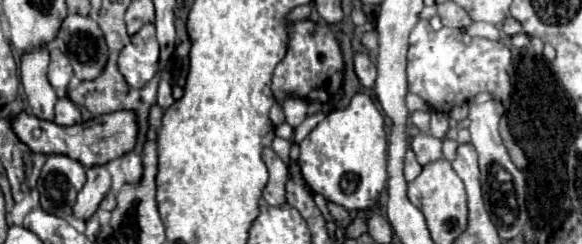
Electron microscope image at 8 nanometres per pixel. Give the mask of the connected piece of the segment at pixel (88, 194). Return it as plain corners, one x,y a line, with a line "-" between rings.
106,166
88,168
88,180
86,180
84,188
78,192
78,198
72,206
74,218
88,220
96,212
100,200
106,196
106,192
110,188
110,180
112,180
112,176
106,170

